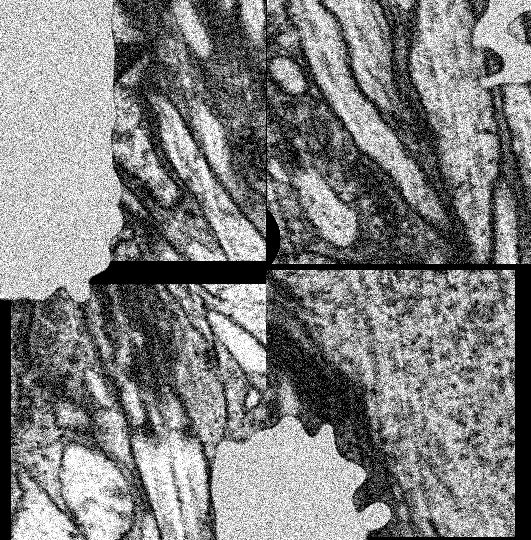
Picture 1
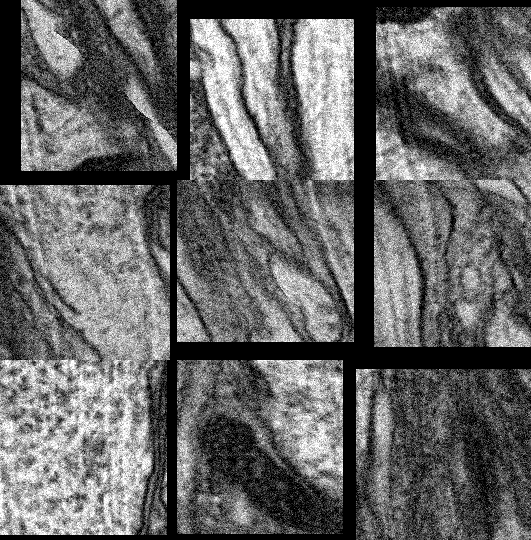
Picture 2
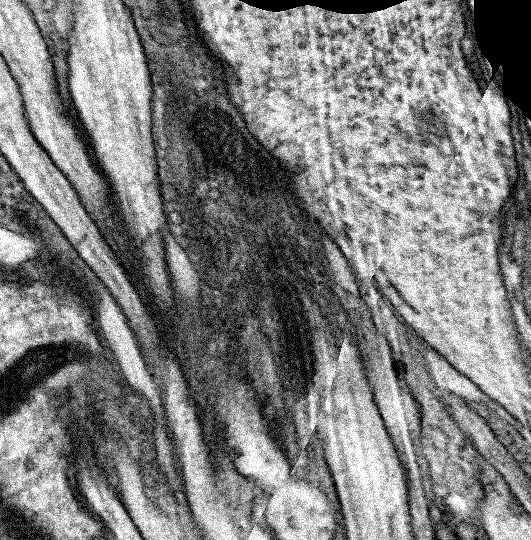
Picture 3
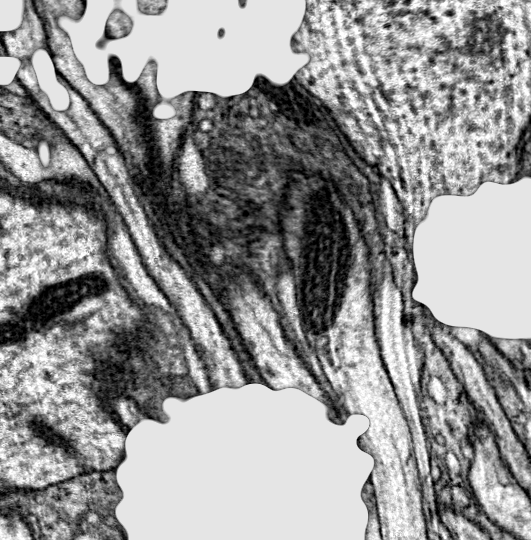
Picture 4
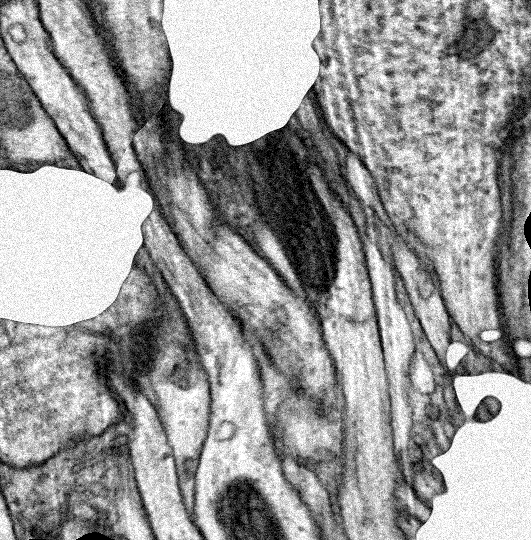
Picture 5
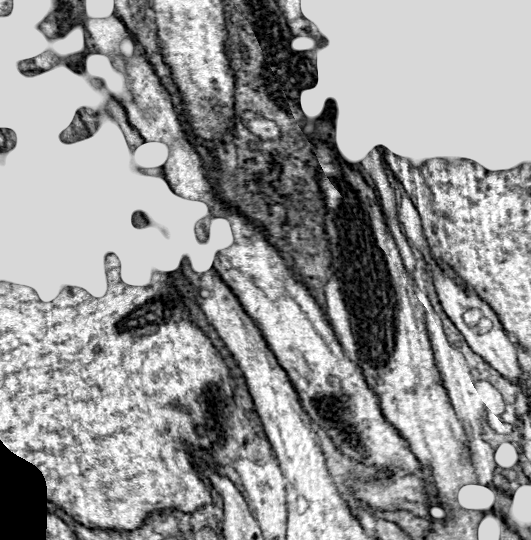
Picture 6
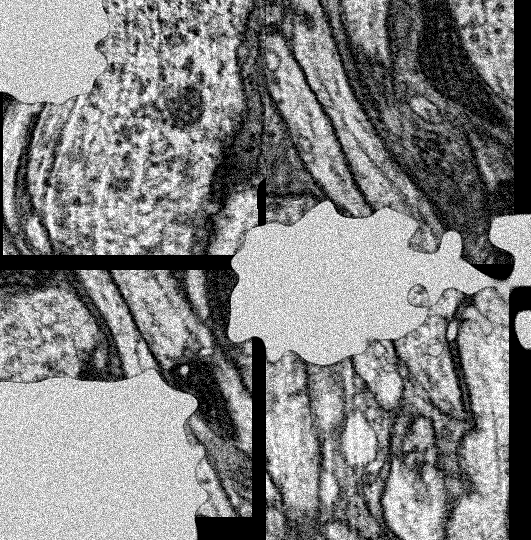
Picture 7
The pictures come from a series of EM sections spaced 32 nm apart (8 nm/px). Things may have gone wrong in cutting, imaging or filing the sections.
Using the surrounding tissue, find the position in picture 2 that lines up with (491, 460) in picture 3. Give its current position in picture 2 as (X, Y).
(510, 267)

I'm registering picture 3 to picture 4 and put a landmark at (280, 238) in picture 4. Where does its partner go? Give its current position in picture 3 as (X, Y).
(253, 317)

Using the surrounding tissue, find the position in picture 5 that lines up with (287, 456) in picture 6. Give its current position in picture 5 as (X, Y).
(220, 383)

